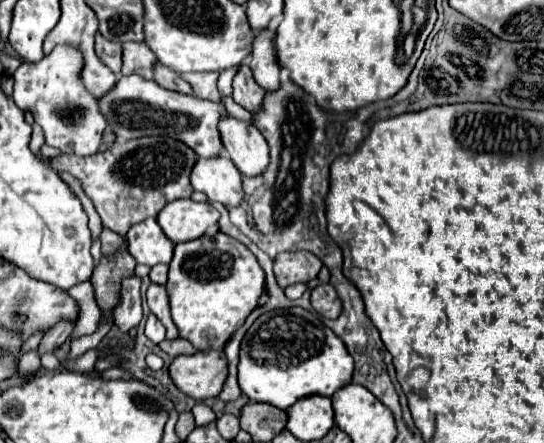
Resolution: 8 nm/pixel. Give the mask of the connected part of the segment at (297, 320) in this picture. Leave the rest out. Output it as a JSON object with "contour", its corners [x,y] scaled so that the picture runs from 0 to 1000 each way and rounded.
{"contour":[[[553,693],[480,711],[443,774],[439,874],[461,905],[528,923],[568,892],[608,896],[642,869],[645,851],[649,806],[634,788],[634,774],[601,743],[586,716]]]}

